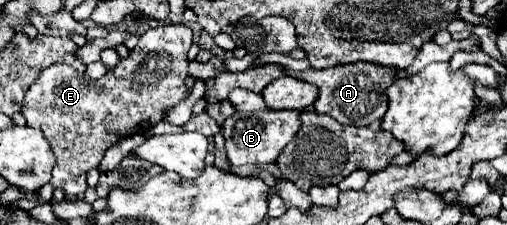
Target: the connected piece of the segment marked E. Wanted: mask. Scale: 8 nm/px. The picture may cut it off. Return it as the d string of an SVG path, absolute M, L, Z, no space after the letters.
M161 24L141 34L139 44L129 52L129 56L123 58L113 70L109 70L99 80L89 80L85 74L77 74L73 66L63 66L63 64L53 64L41 70L41 74L25 94L21 114L25 116L27 126L37 128L45 134L45 138L49 140L55 152L57 164L53 168L53 178L51 178L51 184L55 188L63 188L65 194L69 196L81 196L87 190L87 182L85 182L87 170L99 166L111 144L119 142L125 136L151 130L155 124L163 120L167 110L171 110L173 106L185 100L187 94L185 78L189 76L187 52L191 44L193 44L193 32L187 26Z

